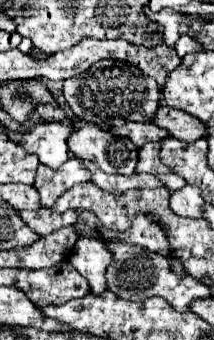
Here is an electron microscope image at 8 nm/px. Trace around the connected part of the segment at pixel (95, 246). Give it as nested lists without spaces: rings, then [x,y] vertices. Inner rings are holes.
[[[83,236],[75,243],[71,254],[71,264],[81,270],[81,274],[89,280],[91,292],[96,295],[107,290],[105,272],[112,260],[105,243]]]

